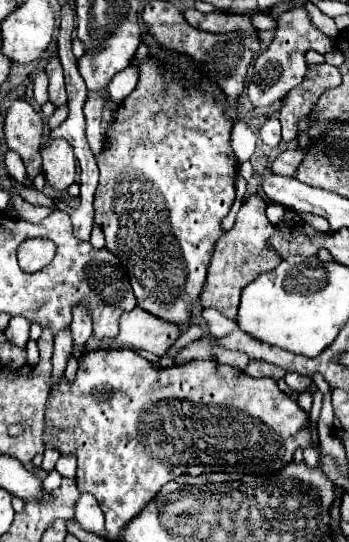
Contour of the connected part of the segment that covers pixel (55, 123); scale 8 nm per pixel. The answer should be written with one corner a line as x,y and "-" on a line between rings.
67,105
65,107
59,107
59,109
55,109
55,113
47,119
47,129
49,131
53,131
53,129
57,129
63,121
65,121
65,117
67,117

